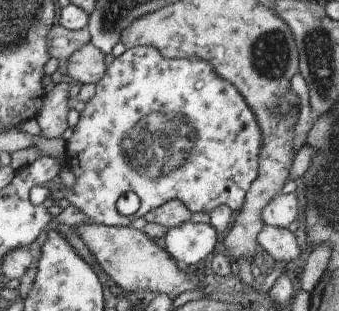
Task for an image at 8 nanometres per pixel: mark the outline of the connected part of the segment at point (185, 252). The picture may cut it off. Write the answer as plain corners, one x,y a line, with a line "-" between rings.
183,222
165,234
164,250
172,256
179,267
188,267
207,258
220,246
218,231
204,222

